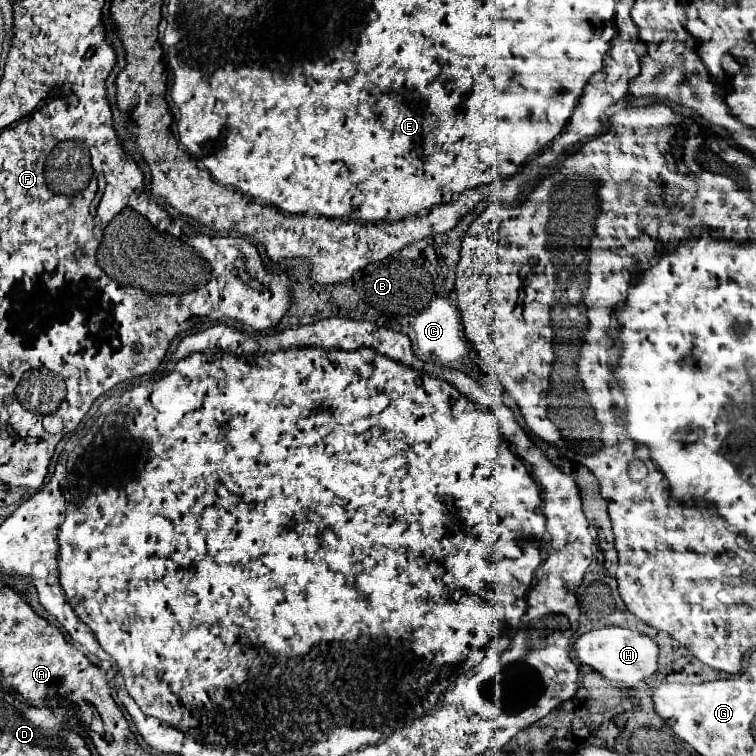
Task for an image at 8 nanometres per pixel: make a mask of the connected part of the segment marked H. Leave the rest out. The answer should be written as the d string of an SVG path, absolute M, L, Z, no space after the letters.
M612 626L612 628L590 630L576 640L574 650L582 664L592 666L596 672L600 672L608 680L616 680L616 682L622 682L628 686L634 686L636 682L652 676L658 670L660 646L652 638L648 638L636 630L628 630L628 628Z

